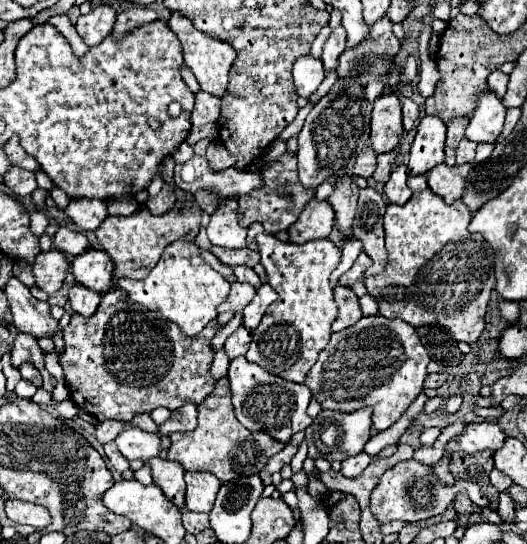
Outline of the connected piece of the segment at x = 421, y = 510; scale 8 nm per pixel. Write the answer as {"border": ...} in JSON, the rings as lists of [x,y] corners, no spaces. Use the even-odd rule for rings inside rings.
{"border":[[[406,460],[406,462],[400,462],[382,474],[378,486],[372,490],[372,496],[370,496],[370,512],[374,514],[374,518],[380,524],[392,522],[392,520],[418,522],[418,520],[426,520],[426,518],[444,514],[444,510],[452,504],[454,496],[462,490],[480,508],[490,508],[490,500],[484,496],[484,492],[480,490],[478,484],[456,480],[452,486],[446,486],[442,480],[436,478],[436,474],[432,472],[432,466],[426,466],[416,460]]]}

